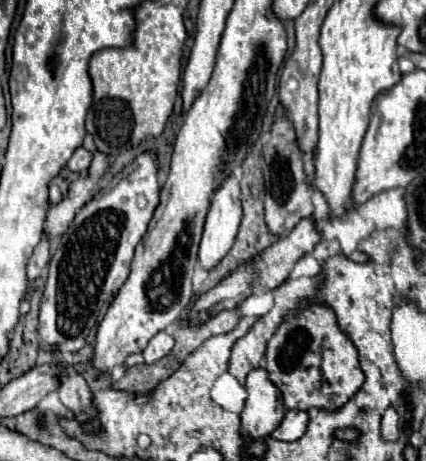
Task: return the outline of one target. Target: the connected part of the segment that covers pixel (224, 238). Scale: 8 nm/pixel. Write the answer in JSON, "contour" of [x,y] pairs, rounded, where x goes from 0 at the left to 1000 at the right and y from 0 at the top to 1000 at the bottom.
{"contour":[[[540,382],[521,399],[521,408],[502,416],[502,434],[484,469],[469,551],[465,551],[465,568],[479,586],[498,586],[540,547],[559,508],[563,482],[568,482],[563,403],[559,403],[559,390]]]}

